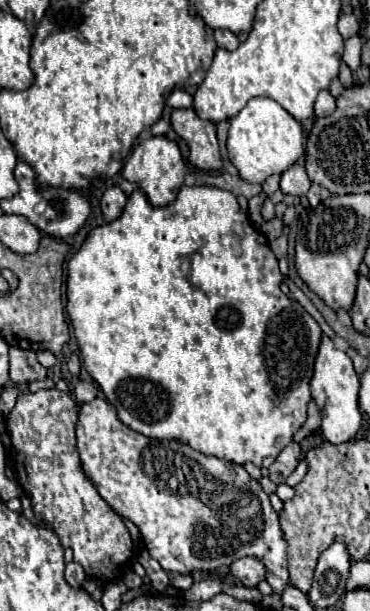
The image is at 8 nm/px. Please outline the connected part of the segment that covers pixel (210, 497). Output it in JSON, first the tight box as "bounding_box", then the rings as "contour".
{"bounding_box":[76,399,288,595],"contour":[[[104,399],[84,403],[76,423],[78,453],[84,471],[94,481],[98,493],[122,517],[130,519],[142,533],[148,553],[162,565],[166,573],[194,573],[230,567],[240,557],[258,557],[266,563],[266,581],[274,593],[282,595],[288,587],[286,541],[278,525],[278,513],[272,509],[268,495],[242,465],[204,455],[180,441],[158,441],[132,431],[118,419],[116,407]]]}

